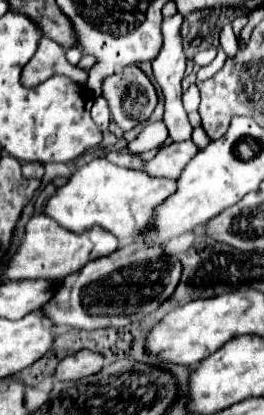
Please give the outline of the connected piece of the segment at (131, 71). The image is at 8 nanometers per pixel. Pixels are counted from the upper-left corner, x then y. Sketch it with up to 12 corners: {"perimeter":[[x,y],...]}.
{"perimeter":[[137,65],[103,79],[101,89],[123,131],[145,123],[159,101]]}

